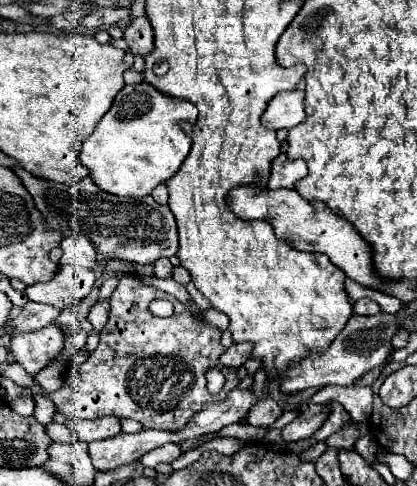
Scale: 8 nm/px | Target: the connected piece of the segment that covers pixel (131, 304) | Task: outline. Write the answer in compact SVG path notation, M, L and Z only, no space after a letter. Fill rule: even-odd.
M122 276L120 284L110 296L110 316L104 330L100 332L98 348L90 352L84 364L74 368L60 390L48 394L60 414L66 418L102 418L112 414L116 418L138 420L146 428L176 430L182 428L206 402L224 400L224 396L240 384L236 370L224 368L218 360L218 356L226 352L226 348L220 344L220 330L202 324L188 306L180 306L180 312L172 314L170 318L156 318L148 310L148 304L154 298L168 298L172 304L182 304L174 296L168 296L152 286L142 286L142 282L132 276ZM210 368L220 368L226 376L226 384L218 394L210 394L206 388L206 372Z

